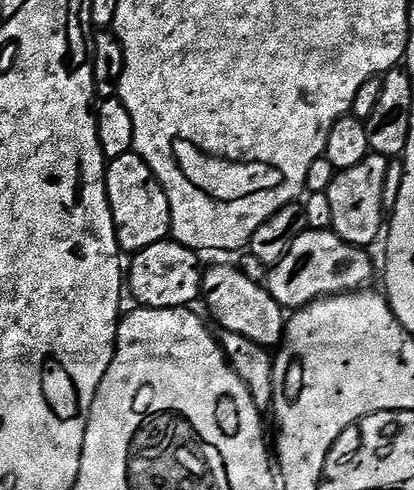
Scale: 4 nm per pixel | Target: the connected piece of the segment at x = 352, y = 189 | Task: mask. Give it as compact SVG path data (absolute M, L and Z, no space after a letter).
M370 153L365 160L361 160L361 164L355 165L354 168L338 171L333 184L329 184L326 193L333 211L331 229L337 236L341 236L341 240L364 248L371 248L378 238L380 241L385 230L383 197L388 161L385 156Z

